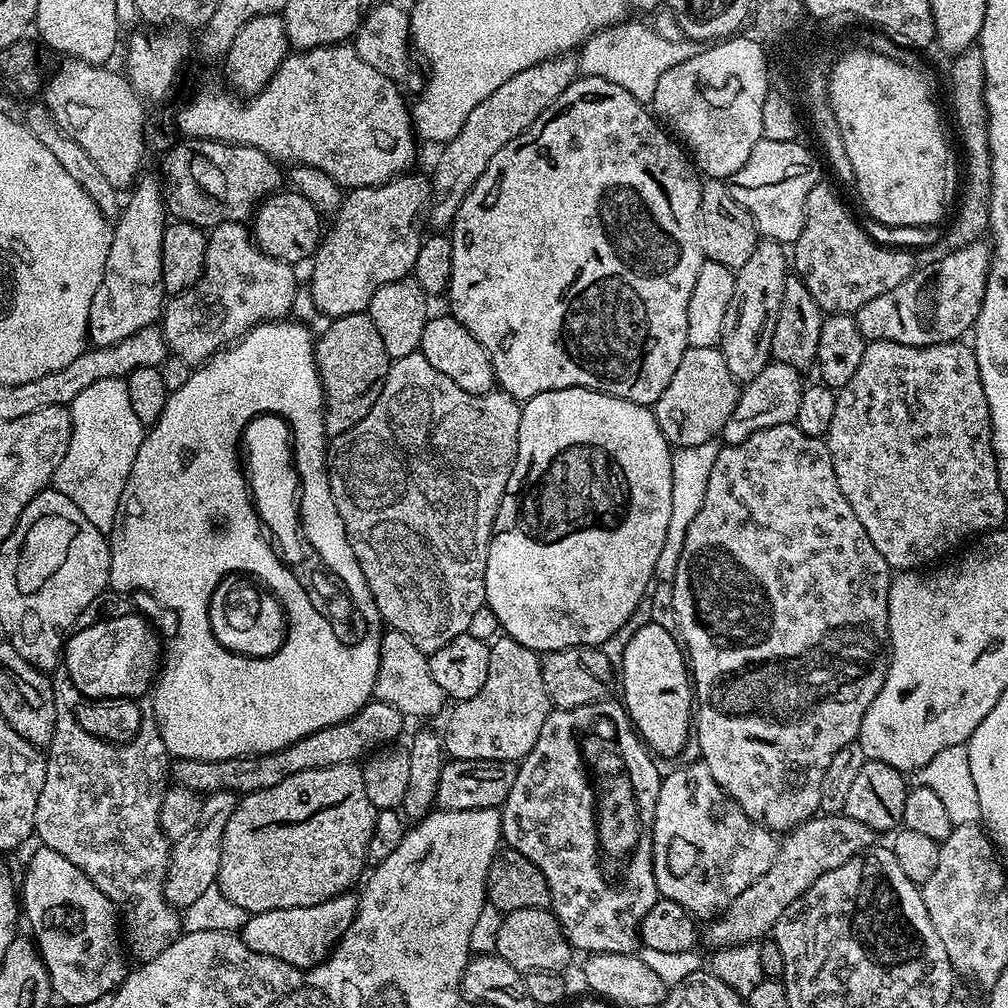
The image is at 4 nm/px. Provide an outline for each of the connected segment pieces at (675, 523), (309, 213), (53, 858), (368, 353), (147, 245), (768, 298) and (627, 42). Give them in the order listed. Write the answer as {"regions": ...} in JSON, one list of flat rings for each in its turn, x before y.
{"regions":[[[707,440,700,446,677,448,672,454,672,485,670,486,670,526,666,529,666,543,658,553,655,579,672,581,678,570,678,558,682,558,682,545,686,542,686,530,698,510,702,510,702,502,706,498,706,482,710,482,710,470,714,466,714,458,718,458,721,445,716,440]],[[277,190,265,200,260,201,254,219,250,224,250,231,257,246,267,256,285,260,290,265,299,265,299,260,311,261,322,239,320,220,322,214,300,192,295,190]],[[43,846,37,847,37,849,37,852,29,858,28,869,24,872,24,912,28,915,29,922,32,923,31,939,36,941,36,949,40,951,40,957,44,959,48,967,48,973,52,979,52,991,59,999,61,996,68,1004,92,1004,95,1000,100,999,103,1001,105,998,111,997,112,993,119,988,126,975,126,967,124,968,126,952,122,947,122,928,118,923,118,909,110,902,110,898,106,898,106,894,102,894,102,890,98,890,98,886,94,886,94,882,90,882,90,878,86,878,86,874,82,874,82,870,78,870,78,866,74,866,74,862,70,862,70,858]],[[367,312,335,317,325,333,318,336,316,369,320,371,320,384,324,388,324,430,329,437,349,432,378,402,390,363,382,337]],[[137,179,132,197,123,201,120,215,112,224,110,254,94,302,90,302,88,339,95,347,114,346,161,319,166,303,162,282,162,234,170,213,164,206,164,190,159,179]],[[757,239,754,254,741,268,735,269,734,298,726,306,726,318,722,322,722,338,718,345,730,366,730,374,738,382,758,378,772,360,774,326,778,322,778,310,782,306,782,290,790,274,790,256,785,245,776,240]],[[633,18,612,24,600,32,588,37,578,49,578,72,580,76,606,78,606,82,614,82,614,86,622,86,626,94,634,97,639,104,651,105,654,90,658,86,658,78,670,70,670,66,678,66,694,54,702,54,706,47,703,40,681,39,681,44,667,40,660,32,639,24]]]}

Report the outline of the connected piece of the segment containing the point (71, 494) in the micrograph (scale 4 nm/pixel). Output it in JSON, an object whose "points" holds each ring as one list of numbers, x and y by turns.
{"points":[[102,378,102,382,94,382,86,386,82,394,78,394,70,405,72,414,72,433,70,446,66,446,66,455,58,462,58,470,54,474,51,487,66,494,78,510,99,532,108,534,116,525,118,506,122,498,122,490,126,490,126,482,130,478,130,466,134,466,134,458,138,454,138,446,142,446,146,425,138,422,138,417,130,407,130,390,127,379]]}

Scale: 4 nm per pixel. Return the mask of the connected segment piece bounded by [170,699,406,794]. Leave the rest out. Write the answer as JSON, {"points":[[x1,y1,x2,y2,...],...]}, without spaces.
{"points":[[373,699,358,714,346,718,346,722,338,722,334,726,326,726,326,730,314,730,314,734,306,734,306,738,298,738,290,746,265,756,239,756,225,760,181,760,173,759,170,764,170,776,179,787,189,788,201,794,213,792,257,792,270,790,270,786,278,786,278,782,290,778,290,774,302,774,302,770,318,770,326,766,338,766,360,762,376,749,381,749,399,741,400,731,406,724,406,717,398,709,382,701]]}

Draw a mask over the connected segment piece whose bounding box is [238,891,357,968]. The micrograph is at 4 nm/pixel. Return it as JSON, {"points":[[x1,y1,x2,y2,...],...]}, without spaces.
{"points":[[347,891,326,902,318,902,318,906,298,906,294,910,266,910,249,915,238,935,246,946,250,946,250,950,254,950,258,954,278,958,295,968,313,968,314,965,321,964,331,954,332,949,344,937,345,930,355,918,357,897,352,895,351,891]]}

